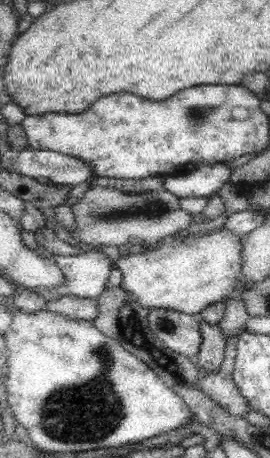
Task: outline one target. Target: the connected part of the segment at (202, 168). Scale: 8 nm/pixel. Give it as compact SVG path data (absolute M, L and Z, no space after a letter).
M221 160L194 165L188 172L166 177L163 188L178 196L178 199L186 196L208 198L217 194L231 178L231 161Z

